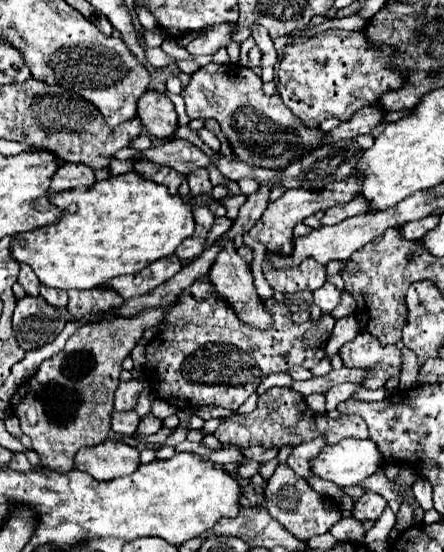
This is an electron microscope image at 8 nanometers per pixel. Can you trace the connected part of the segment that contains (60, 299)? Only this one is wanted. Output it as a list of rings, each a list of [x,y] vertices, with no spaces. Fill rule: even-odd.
[[[40,284],[40,294],[46,298],[48,304],[56,306],[56,308],[64,308],[68,304],[68,294],[62,290],[54,290],[54,288],[46,288],[44,284]]]

